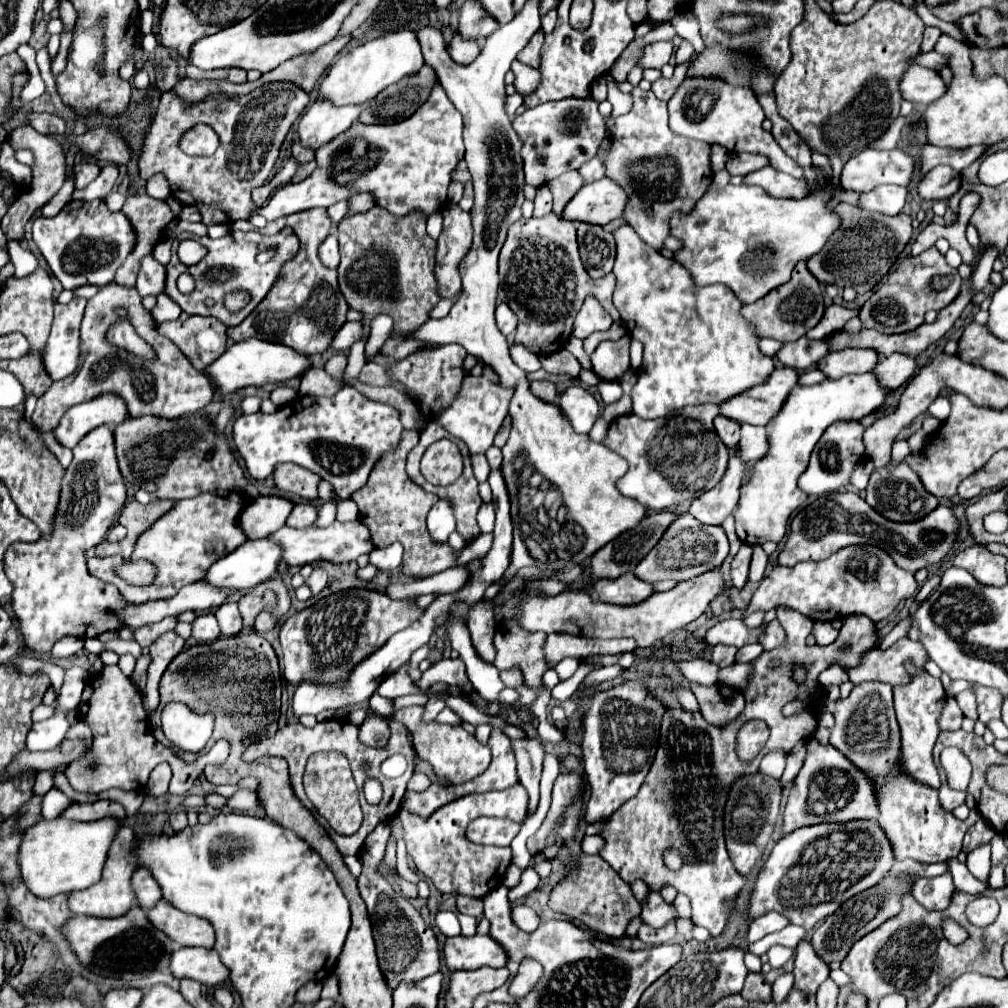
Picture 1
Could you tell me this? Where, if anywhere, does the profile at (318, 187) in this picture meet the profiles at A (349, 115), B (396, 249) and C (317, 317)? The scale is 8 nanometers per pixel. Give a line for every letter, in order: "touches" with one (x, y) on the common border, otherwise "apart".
A: touches (336, 135)
B: touches (400, 215)
C: touches (298, 212)

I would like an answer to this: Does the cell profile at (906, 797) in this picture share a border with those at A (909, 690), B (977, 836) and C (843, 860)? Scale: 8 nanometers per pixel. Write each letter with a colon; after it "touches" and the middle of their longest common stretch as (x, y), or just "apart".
A: touches (900, 748)
B: touches (967, 830)
C: touches (886, 838)

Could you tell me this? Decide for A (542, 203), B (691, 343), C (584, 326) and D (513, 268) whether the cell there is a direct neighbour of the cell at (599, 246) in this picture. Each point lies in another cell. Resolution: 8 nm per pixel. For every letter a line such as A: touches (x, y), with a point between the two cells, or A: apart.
A: apart
B: touches (615, 252)
C: apart
D: touches (581, 258)

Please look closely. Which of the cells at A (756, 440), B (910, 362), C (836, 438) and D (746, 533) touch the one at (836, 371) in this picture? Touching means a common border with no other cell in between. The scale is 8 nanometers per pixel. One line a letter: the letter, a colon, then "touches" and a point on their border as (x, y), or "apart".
A: apart
B: touches (876, 363)
C: apart
D: touches (849, 373)

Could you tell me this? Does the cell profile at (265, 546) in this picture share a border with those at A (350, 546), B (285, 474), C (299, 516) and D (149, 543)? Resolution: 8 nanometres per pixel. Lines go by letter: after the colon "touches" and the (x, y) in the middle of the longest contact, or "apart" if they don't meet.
A: touches (282, 549)
B: apart
C: apart
D: touches (221, 558)

